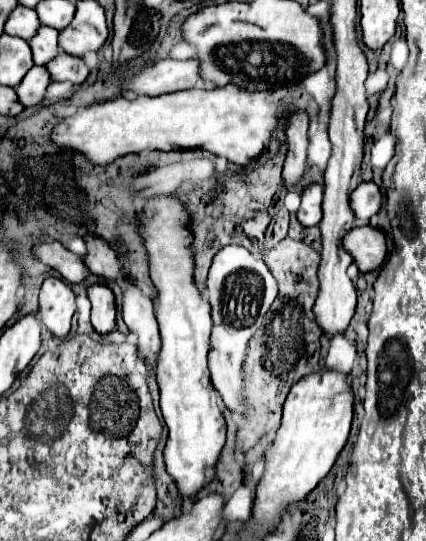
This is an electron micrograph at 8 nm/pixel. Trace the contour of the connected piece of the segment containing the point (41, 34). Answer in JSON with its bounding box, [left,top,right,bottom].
[28,27,60,65]

